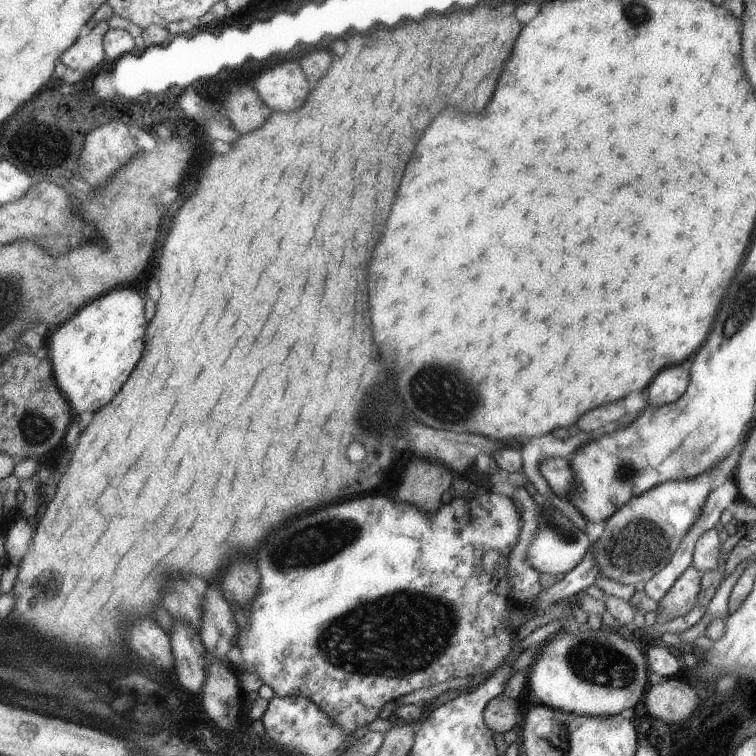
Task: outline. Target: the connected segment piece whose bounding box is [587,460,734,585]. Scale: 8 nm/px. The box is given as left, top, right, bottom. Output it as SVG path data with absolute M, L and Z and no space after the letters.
M726 460L708 472L681 481L668 481L655 486L619 508L606 521L602 535L587 555L595 556L599 576L613 578L622 584L636 585L658 574L672 558L694 523L700 518L708 495L717 482L724 480L734 468L726 468Z

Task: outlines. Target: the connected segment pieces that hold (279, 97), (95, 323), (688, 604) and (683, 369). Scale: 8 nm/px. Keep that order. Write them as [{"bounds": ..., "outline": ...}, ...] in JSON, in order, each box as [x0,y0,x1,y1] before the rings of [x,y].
[{"bounds":[252,60,312,112],"outline":[[[298,60],[280,62],[260,72],[252,86],[268,104],[268,108],[282,112],[294,112],[296,108],[302,108],[312,90]]]},{"bounds":[50,288,144,413],"outline":[[[116,288],[78,311],[68,324],[50,334],[50,360],[59,389],[67,394],[76,413],[100,410],[124,386],[144,352],[144,300],[132,290]]]},{"bounds":[656,571,700,624],"outline":[[[684,571],[659,600],[656,622],[666,624],[678,616],[686,616],[694,608],[694,598],[700,592],[700,572]]]},{"bounds":[648,360,692,406],"outline":[[[686,360],[684,364],[678,364],[660,372],[660,376],[656,376],[656,384],[648,388],[648,396],[650,396],[648,404],[656,406],[656,404],[676,402],[690,384],[690,366],[692,366],[692,360]]]}]

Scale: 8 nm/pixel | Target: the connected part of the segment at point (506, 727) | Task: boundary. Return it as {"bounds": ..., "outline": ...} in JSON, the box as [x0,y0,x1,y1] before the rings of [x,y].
{"bounds":[483,694,525,734],"outline":[[[500,694],[483,712],[486,724],[495,732],[505,734],[521,726],[525,716],[519,712],[520,702],[506,694]]]}

